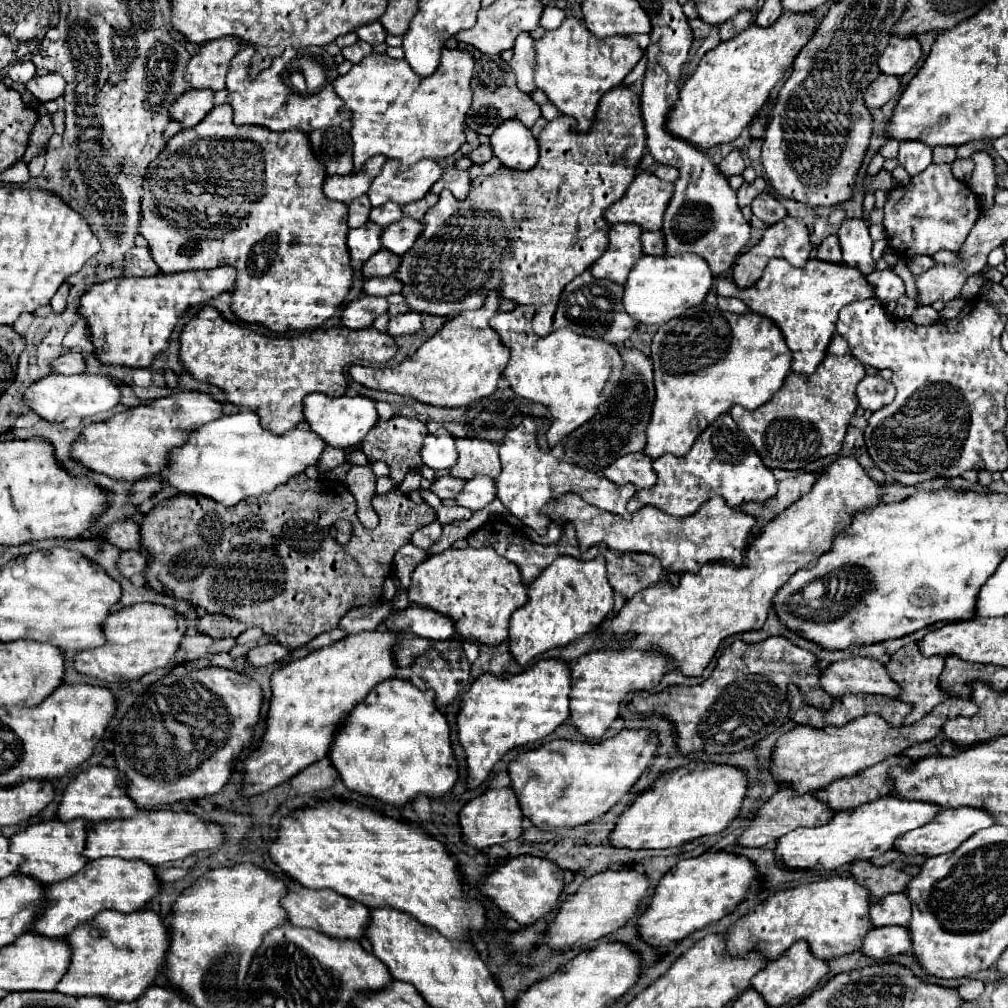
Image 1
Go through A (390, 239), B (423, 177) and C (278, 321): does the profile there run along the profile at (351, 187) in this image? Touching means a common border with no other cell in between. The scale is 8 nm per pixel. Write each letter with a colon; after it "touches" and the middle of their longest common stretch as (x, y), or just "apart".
A: apart
B: touches (375, 176)
C: touches (330, 198)

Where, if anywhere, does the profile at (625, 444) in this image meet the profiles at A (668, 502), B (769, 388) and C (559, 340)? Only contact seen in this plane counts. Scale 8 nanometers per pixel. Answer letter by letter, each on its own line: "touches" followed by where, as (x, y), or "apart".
A: apart
B: touches (652, 402)
C: touches (603, 402)

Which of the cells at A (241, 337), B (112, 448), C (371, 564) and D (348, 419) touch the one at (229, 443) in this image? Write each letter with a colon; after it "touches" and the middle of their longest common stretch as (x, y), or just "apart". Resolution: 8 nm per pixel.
A: touches (260, 423)
B: touches (184, 441)
C: touches (241, 500)
D: touches (318, 436)

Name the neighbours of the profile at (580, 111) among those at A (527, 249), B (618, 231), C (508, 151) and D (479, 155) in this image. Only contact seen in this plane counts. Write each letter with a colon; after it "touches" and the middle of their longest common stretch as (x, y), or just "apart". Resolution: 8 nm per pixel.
A: touches (594, 113)
B: apart
C: apart
D: apart

